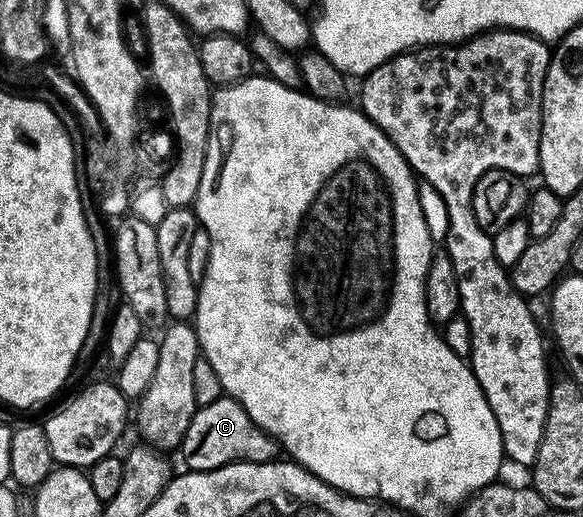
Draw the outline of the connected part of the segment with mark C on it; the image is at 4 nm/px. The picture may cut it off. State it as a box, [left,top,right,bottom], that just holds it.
[181,396,281,471]

